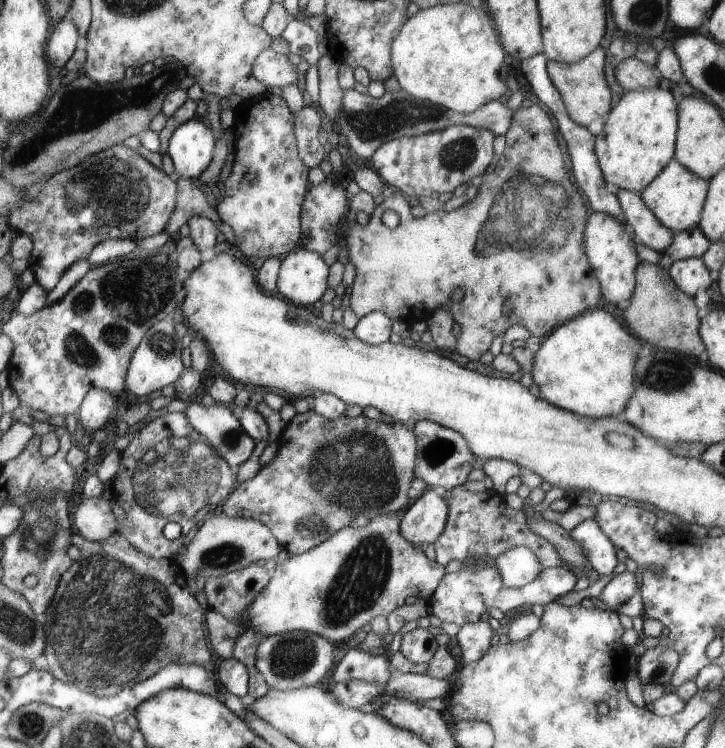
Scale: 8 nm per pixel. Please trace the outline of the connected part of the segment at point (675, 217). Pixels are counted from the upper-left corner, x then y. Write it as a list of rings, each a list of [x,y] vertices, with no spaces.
[[[672,158],[664,170],[656,176],[654,182],[641,192],[641,196],[659,220],[675,233],[698,226],[698,222],[703,218],[702,206],[707,200],[709,190],[709,181],[696,176],[691,169],[680,164],[679,160]]]

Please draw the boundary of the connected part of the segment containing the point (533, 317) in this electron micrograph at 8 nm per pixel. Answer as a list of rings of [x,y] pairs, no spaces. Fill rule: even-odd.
[[[532,105],[524,109],[522,106],[515,111],[512,116],[511,127],[505,134],[506,145],[501,155],[497,157],[496,164],[486,174],[486,180],[478,188],[475,198],[466,201],[460,207],[452,210],[451,212],[440,211],[434,213],[427,213],[426,216],[415,218],[410,212],[411,206],[408,200],[402,196],[402,192],[396,192],[389,198],[385,197],[381,204],[376,206],[375,211],[370,214],[370,221],[366,226],[361,226],[353,221],[350,221],[348,227],[348,236],[344,236],[344,240],[348,242],[348,256],[349,261],[354,264],[356,269],[355,283],[346,296],[346,304],[351,307],[352,312],[362,318],[372,311],[382,311],[387,314],[393,321],[404,319],[406,322],[413,324],[422,321],[432,312],[438,311],[439,308],[450,306],[451,311],[454,313],[454,319],[461,326],[461,334],[457,337],[455,351],[462,356],[466,356],[470,360],[480,360],[480,354],[484,354],[490,348],[490,342],[494,340],[496,334],[506,332],[510,326],[518,324],[524,326],[530,331],[531,336],[536,336],[543,340],[546,335],[550,335],[556,328],[562,326],[567,320],[572,320],[575,316],[582,314],[584,311],[591,311],[594,306],[598,304],[600,296],[602,296],[603,288],[596,272],[592,272],[592,266],[587,258],[587,248],[585,247],[585,232],[584,224],[586,224],[586,198],[582,196],[582,192],[578,188],[574,188],[568,170],[564,168],[564,156],[560,154],[560,144],[554,132],[554,124],[552,118],[548,116],[548,112],[542,106]],[[386,210],[394,210],[400,216],[400,222],[397,227],[389,228],[382,222],[382,214]],[[454,290],[462,291],[462,312],[456,304],[448,304],[450,296]],[[510,300],[512,302],[512,314],[504,316],[502,312],[502,304]]]

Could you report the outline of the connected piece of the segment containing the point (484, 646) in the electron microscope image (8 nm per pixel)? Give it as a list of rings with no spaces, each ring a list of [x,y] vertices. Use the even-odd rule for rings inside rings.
[[[476,620],[476,622],[462,625],[457,634],[458,644],[462,651],[461,664],[466,665],[480,660],[490,648],[492,636],[494,636],[493,629],[488,621]]]

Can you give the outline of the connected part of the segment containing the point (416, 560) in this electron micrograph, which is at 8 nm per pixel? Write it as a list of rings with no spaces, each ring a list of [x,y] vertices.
[[[395,513],[384,516],[376,516],[375,519],[368,520],[365,526],[350,524],[340,528],[335,535],[332,535],[322,544],[295,555],[282,549],[276,560],[275,570],[268,584],[254,598],[254,602],[244,610],[240,620],[230,620],[227,616],[222,616],[218,611],[209,609],[208,630],[212,636],[213,651],[217,652],[223,659],[228,659],[234,655],[236,640],[243,634],[246,628],[256,630],[265,638],[292,632],[292,630],[302,630],[318,634],[322,638],[328,638],[330,642],[342,642],[350,638],[358,628],[362,628],[366,622],[371,622],[376,616],[388,616],[392,610],[402,606],[406,602],[406,597],[421,597],[429,600],[435,591],[438,590],[438,582],[442,582],[447,569],[438,568],[436,561],[428,560],[426,554],[422,554],[422,547],[410,544],[404,540],[403,533],[400,532],[402,522],[398,520]]]

